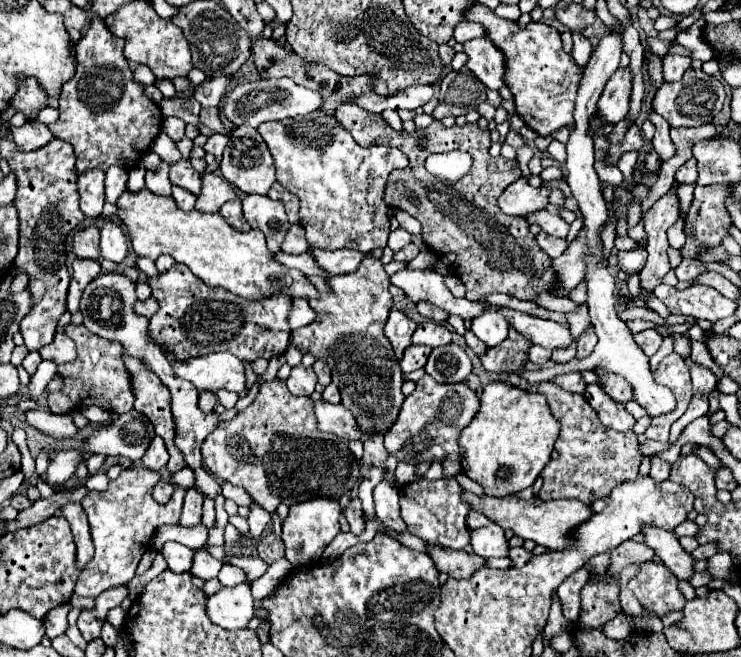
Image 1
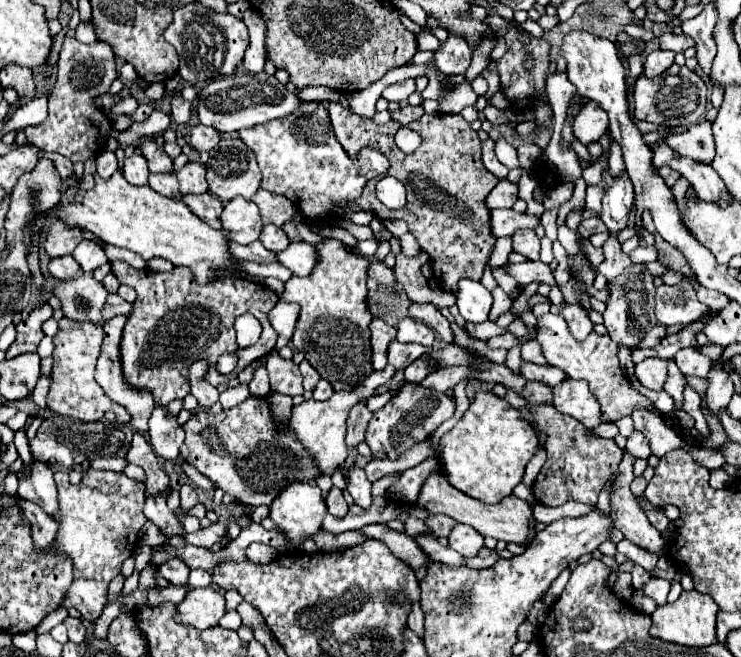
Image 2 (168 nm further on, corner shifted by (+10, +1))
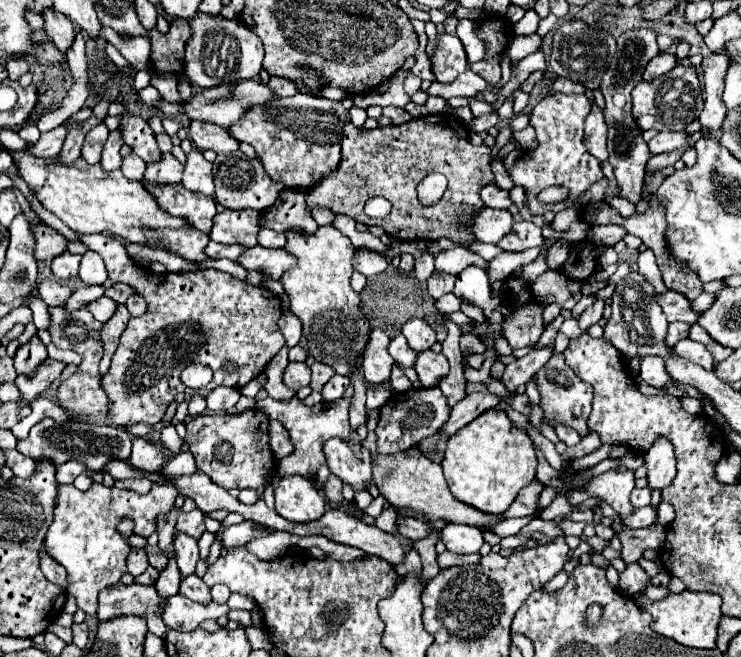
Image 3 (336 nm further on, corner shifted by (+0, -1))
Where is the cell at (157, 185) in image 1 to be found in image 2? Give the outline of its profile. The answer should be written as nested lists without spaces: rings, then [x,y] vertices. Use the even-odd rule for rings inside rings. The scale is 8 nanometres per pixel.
[[[134,154],[134,156],[126,158],[124,160],[124,176],[134,186],[146,186],[148,184],[148,176],[150,176],[146,158],[142,154]]]

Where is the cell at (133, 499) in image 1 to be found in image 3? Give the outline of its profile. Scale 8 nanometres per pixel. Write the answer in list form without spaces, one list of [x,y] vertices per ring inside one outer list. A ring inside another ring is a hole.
[[[92,484],[90,490],[80,492],[78,488],[70,486],[58,486],[58,500],[56,500],[56,508],[54,508],[54,522],[48,528],[46,540],[44,540],[44,550],[48,556],[52,556],[58,564],[62,564],[68,572],[68,594],[72,594],[78,602],[78,608],[84,610],[90,616],[96,616],[96,608],[98,608],[98,592],[114,586],[116,582],[120,582],[120,576],[126,572],[126,558],[130,554],[130,546],[128,542],[116,532],[116,522],[120,518],[130,518],[136,524],[136,534],[148,538],[154,530],[156,530],[156,518],[160,514],[170,512],[170,508],[174,506],[174,498],[176,498],[176,488],[174,486],[152,486],[152,490],[146,496],[140,496],[132,490],[118,490],[118,488],[106,488],[104,484]]]

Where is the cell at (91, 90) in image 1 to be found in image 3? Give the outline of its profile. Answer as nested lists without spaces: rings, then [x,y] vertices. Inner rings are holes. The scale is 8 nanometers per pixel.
[[[46,8],[42,10],[42,18],[44,18],[44,32],[52,38],[52,42],[60,48],[60,50],[68,50],[72,40],[74,40],[74,26],[72,22],[58,10],[54,8]]]

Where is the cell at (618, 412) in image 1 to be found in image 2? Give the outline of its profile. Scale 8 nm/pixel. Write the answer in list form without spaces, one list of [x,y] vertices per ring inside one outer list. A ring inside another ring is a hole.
[[[570,378],[554,386],[554,404],[558,406],[558,410],[562,410],[562,414],[576,418],[586,428],[596,428],[604,422],[600,404],[590,394],[586,380]]]

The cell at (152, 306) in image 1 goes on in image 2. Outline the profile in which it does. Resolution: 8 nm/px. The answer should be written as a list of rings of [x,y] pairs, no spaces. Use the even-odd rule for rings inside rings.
[[[110,294],[110,300],[106,300],[106,308],[102,310],[102,318],[110,320],[114,316],[130,316],[132,314],[132,304],[122,300],[118,294]]]

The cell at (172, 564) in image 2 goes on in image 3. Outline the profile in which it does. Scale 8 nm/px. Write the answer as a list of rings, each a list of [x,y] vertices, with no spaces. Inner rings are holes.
[[[196,574],[188,576],[182,584],[180,584],[180,594],[188,596],[190,600],[194,602],[200,602],[200,604],[210,604],[210,588],[202,582],[202,578],[198,578]]]

